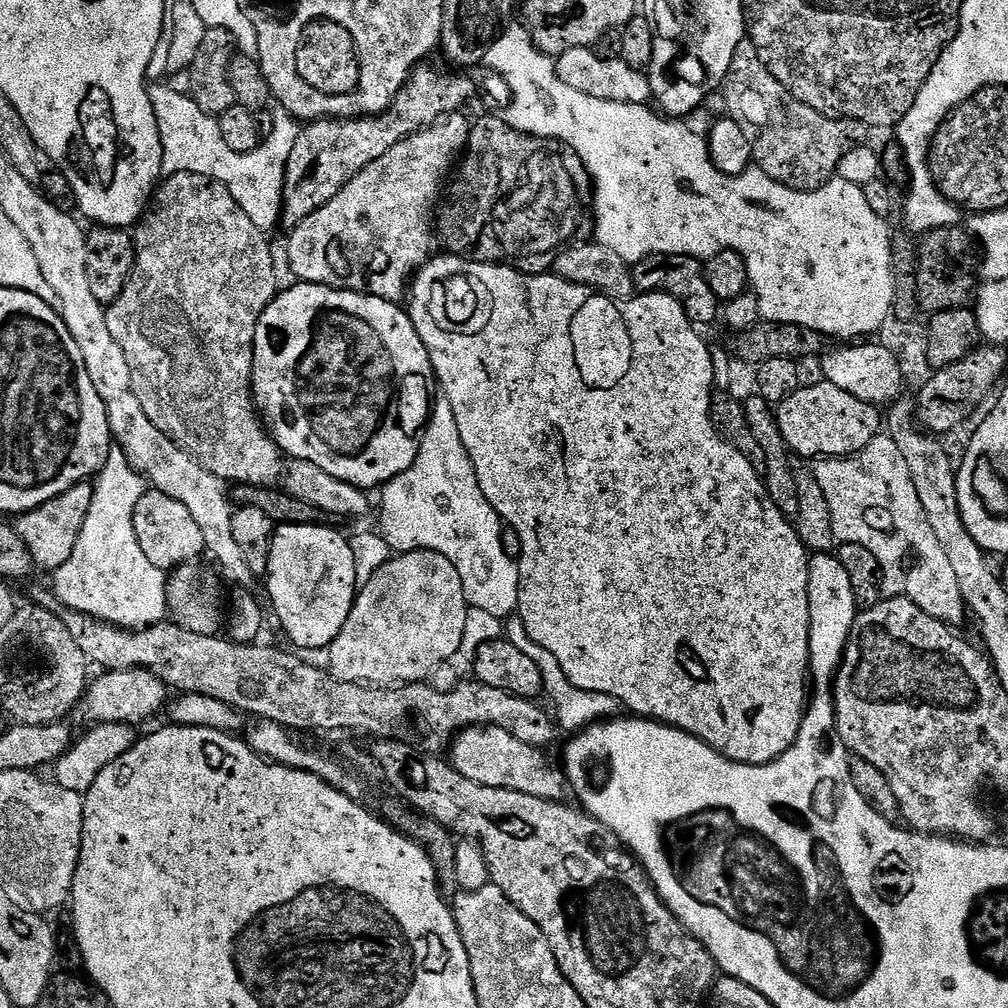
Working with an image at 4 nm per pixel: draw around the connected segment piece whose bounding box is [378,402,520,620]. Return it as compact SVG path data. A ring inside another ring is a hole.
M440 402L433 407L430 413L428 427L424 430L424 439L420 441L420 452L416 455L416 461L405 472L394 477L389 484L383 485L380 494L380 527L378 527L378 532L384 537L384 540L389 544L393 553L399 554L401 552L419 552L423 550L425 552L436 552L439 556L444 557L455 568L456 573L459 574L460 580L463 582L464 600L467 601L471 609L484 611L492 615L492 617L501 620L507 619L506 616L511 613L513 615L519 609L520 571L513 571L511 565L508 564L509 558L507 558L507 553L505 552L506 540L504 540L503 534L500 533L500 528L502 529L501 518L497 512L492 511L490 502L482 494L476 472L472 468L467 450L462 446L462 438L458 434L456 419L448 403Z

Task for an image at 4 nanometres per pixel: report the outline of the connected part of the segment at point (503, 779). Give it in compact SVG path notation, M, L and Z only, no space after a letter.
M487 726L465 728L463 732L456 733L450 745L451 752L452 767L462 774L462 778L478 782L478 786L514 790L518 794L530 794L543 800L563 801L568 792L563 774L543 756L545 753L526 742L518 742L518 738L506 734L506 730Z

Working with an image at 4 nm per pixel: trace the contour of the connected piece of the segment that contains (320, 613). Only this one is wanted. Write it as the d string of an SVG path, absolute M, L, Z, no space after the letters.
M281 524L272 533L272 545L268 548L268 571L266 581L268 580L268 596L272 599L272 608L276 611L276 616L280 619L280 624L284 627L284 632L300 648L324 648L327 649L338 638L346 618L350 618L350 610L356 601L358 583L355 576L354 555L349 544L347 535L335 532L332 526L322 524Z

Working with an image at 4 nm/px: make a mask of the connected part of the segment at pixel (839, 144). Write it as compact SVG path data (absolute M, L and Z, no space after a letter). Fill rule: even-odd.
M746 51L736 52L732 59L732 68L726 70L722 81L722 93L727 100L727 113L739 125L746 140L750 143L752 159L772 180L793 188L799 192L813 192L827 184L837 175L842 158L850 150L869 143L870 129L867 124L857 120L835 120L822 115L810 106L800 104L797 99L757 60L757 57Z

